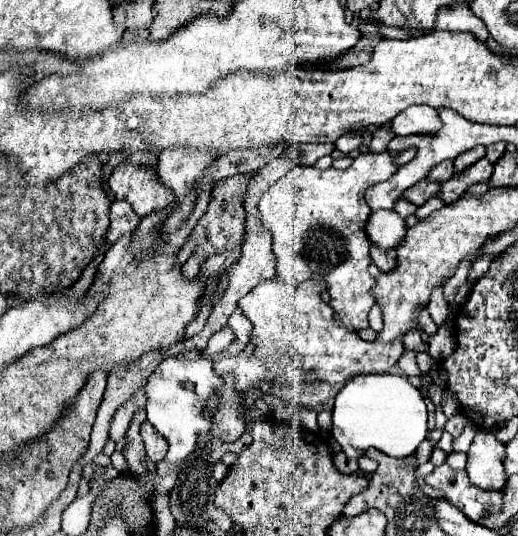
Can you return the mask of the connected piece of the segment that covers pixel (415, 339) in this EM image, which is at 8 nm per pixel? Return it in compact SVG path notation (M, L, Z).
M417 329L417 331L411 331L411 333L407 333L405 335L405 347L407 349L413 349L413 351L427 351L427 343L423 343L423 339L421 339L421 329Z

